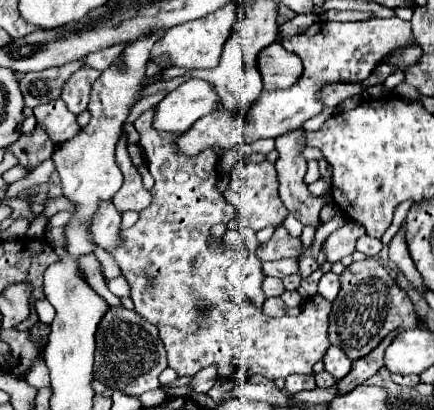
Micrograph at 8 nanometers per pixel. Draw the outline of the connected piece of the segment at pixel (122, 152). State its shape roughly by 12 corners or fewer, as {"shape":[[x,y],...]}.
{"shape":[[127,137],[117,143],[117,165],[125,181],[115,193],[119,213],[143,211],[151,193],[127,153]]}

